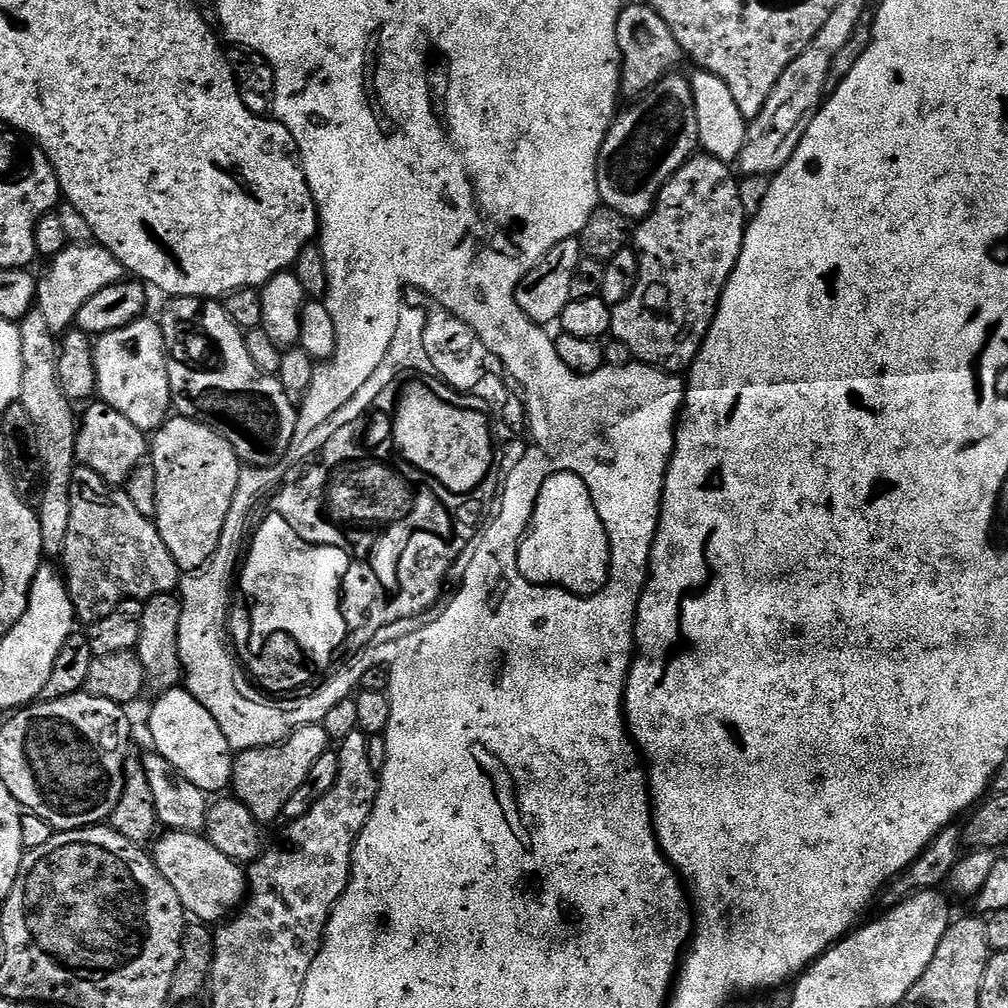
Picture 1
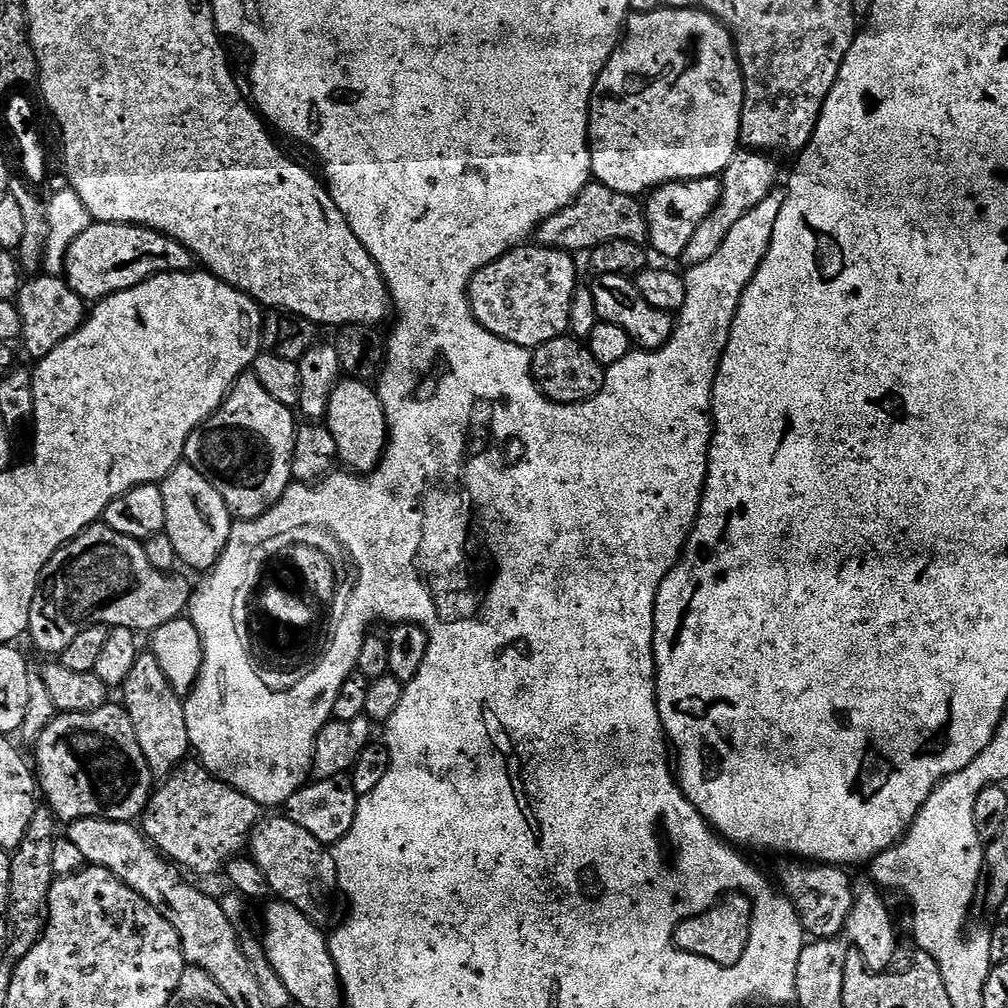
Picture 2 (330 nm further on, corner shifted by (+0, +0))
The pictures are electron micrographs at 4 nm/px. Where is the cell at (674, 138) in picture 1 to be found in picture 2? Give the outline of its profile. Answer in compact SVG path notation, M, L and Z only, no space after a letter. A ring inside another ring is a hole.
M715 176L701 180L673 180L671 184L651 189L642 204L648 224L647 243L653 248L651 251L660 256L679 258L682 250L686 250L686 242L694 238L694 230L698 230L701 222L712 212L719 190L720 182Z

